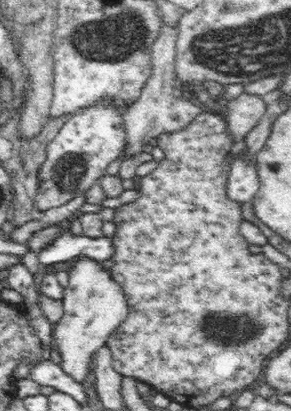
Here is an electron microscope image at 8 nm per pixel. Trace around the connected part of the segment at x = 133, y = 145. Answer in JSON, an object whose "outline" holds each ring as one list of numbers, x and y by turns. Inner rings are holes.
{"outline":[[164,25,157,41,153,44,153,73,141,92,140,98,129,105,124,114,126,124,126,143,123,157,134,157,142,152,142,147,152,139,166,132,175,132,189,124,198,114,202,114,199,103,188,102,177,96,179,81,175,73,175,47,179,30]]}

